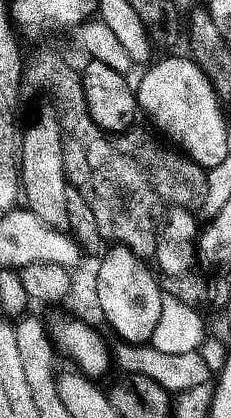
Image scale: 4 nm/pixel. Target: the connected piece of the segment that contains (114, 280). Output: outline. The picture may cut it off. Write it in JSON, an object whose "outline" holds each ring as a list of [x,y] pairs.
{"outline":[[[116,246],[111,250],[113,252],[101,262],[100,273],[96,276],[96,300],[100,303],[100,312],[105,322],[120,335],[118,337],[123,343],[147,345],[155,337],[156,328],[166,316],[166,296],[162,284],[156,281],[155,274],[147,268],[149,265],[130,249]]]}

